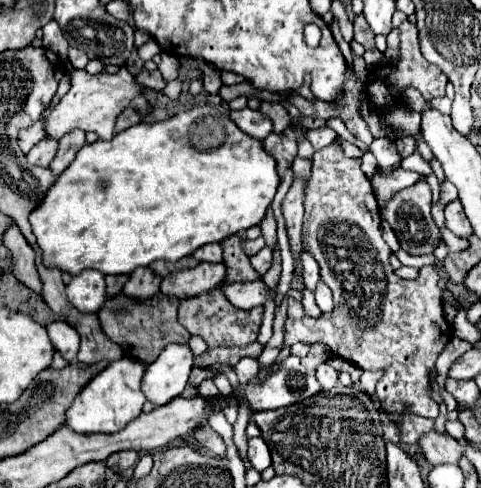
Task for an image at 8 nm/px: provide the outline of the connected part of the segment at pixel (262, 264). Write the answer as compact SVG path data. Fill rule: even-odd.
M262 248L256 256L250 258L250 264L252 264L254 270L258 270L258 274L262 278L268 272L270 264L272 264L272 252L270 252L270 248Z

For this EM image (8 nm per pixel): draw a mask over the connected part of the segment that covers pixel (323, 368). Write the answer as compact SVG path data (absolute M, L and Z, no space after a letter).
M320 364L318 366L318 370L316 370L316 378L318 378L318 382L322 384L322 388L324 390L332 390L336 384L338 384L338 376L340 376L340 372L338 370L334 370L330 364Z

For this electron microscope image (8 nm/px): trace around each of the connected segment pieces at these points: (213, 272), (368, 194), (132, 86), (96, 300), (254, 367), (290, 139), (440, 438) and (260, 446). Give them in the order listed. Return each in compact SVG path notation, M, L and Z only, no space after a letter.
M200 262L196 268L172 272L162 280L160 292L166 296L176 296L176 298L192 298L202 292L210 292L212 288L220 286L226 276L226 266L220 264L210 264L210 262Z
M336 142L318 150L312 158L312 176L306 182L304 198L302 244L320 264L322 280L334 294L334 308L328 314L312 318L304 312L298 314L298 302L290 298L288 320L284 324L284 346L290 348L296 342L318 342L328 346L334 356L344 358L362 370L382 372L382 378L376 384L376 394L396 424L406 410L414 414L422 414L426 410L426 416L438 416L438 404L428 396L428 374L452 336L450 324L442 316L442 290L438 288L440 276L432 266L421 268L416 280L402 280L394 274L388 262L390 248L380 234L380 210L370 180L362 174L360 160L348 158Z
M122 68L116 74L108 74L108 72L106 74L88 74L86 70L72 70L70 92L44 118L46 138L60 140L64 134L78 128L84 132L96 132L102 140L112 140L114 122L116 122L118 114L138 94L142 94L142 86L138 86L138 82L134 82L132 74L126 68Z
M82 270L66 284L66 296L82 312L96 312L106 300L104 276L96 270Z
M242 358L242 362L238 364L238 368L234 368L234 372L238 374L238 380L244 384L250 384L250 380L254 380L260 372L258 368L258 360L254 358Z
M290 128L282 138L278 134L270 134L266 140L264 140L264 146L266 150L276 158L278 162L278 172L280 176L284 176L284 172L292 166L292 160L296 158L296 138L298 136L304 136L306 132L304 130L296 130L296 128Z
M430 430L418 440L418 446L424 454L424 458L430 464L458 464L460 456L464 454L464 446L454 440L450 434L440 434L436 430Z
M260 436L248 440L248 460L252 462L252 468L258 472L266 470L272 464L270 462L270 450Z

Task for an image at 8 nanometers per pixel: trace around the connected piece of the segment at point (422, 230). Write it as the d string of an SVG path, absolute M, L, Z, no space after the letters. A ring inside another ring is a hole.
M420 180L418 184L394 194L390 204L382 210L382 218L392 226L392 230L398 236L400 246L408 254L432 254L442 242L442 234L440 234L440 228L432 220L430 206L432 206L432 190L424 180Z

